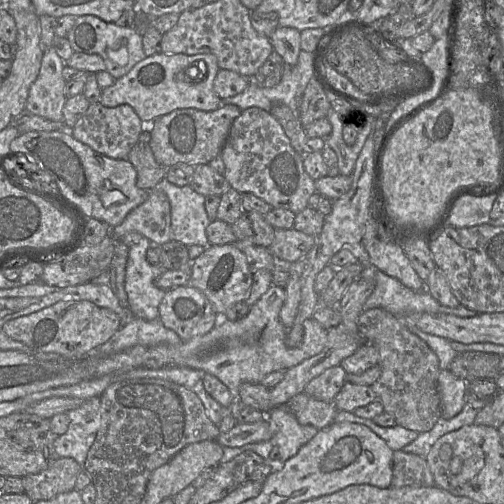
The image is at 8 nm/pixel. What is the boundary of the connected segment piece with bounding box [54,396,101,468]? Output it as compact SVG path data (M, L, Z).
M101 396L84 401L67 414L70 419L68 430L56 437L54 449L58 457L73 458L84 468L88 451L101 426Z

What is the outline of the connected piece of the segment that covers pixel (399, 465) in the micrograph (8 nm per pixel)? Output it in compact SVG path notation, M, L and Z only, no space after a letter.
M402 449L393 451L391 487L433 487L435 481L426 458Z

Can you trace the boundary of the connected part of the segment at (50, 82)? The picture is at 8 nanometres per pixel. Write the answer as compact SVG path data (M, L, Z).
M53 46L44 50L38 76L29 89L25 112L63 122L63 107L67 99L66 81L62 75L65 65Z

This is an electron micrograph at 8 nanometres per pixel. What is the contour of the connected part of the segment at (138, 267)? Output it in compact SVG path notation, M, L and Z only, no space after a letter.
M147 237L129 247L126 264L125 291L129 309L135 318L154 320L159 318L159 305L166 291L155 285L155 280L167 269L162 265L151 265L146 252L153 244Z

